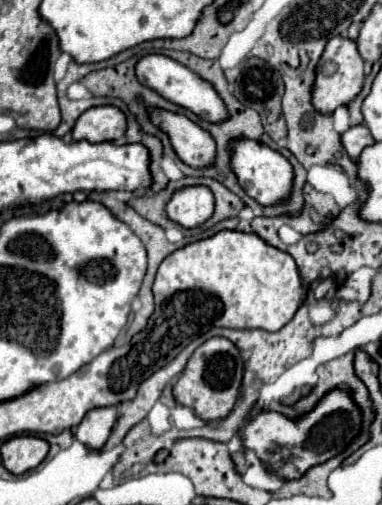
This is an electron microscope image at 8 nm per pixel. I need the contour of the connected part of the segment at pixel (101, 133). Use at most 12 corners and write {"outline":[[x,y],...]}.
{"outline":[[114,106],[86,110],[72,140],[120,142],[126,118]]}

